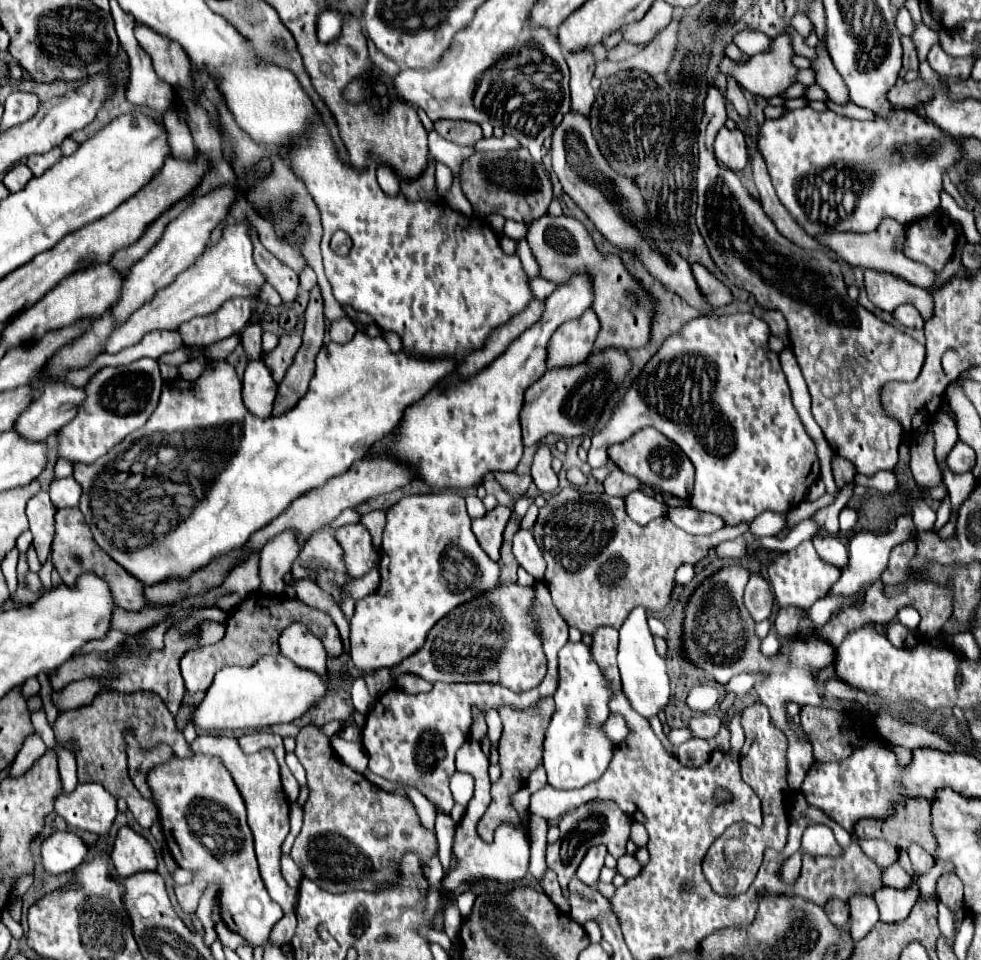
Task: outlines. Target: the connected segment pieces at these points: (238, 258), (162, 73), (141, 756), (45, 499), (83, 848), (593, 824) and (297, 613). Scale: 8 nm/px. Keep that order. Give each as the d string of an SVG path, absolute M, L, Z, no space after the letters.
M243 219L239 223L227 223L223 227L221 239L209 247L187 271L177 275L177 279L159 289L153 299L143 303L135 315L131 315L123 325L117 325L107 337L101 353L119 353L125 347L131 347L143 339L149 331L177 331L181 323L203 317L217 311L223 301L233 297L251 297L257 299L261 285L265 281L263 273L253 261L253 243L251 243L251 221Z
M141 23L135 27L135 37L139 45L153 59L155 73L171 85L191 87L191 61L179 43L171 43L171 39L163 39L163 35L155 35L149 27Z
M131 731L125 733L125 743L127 743L127 761L129 761L127 767L129 767L129 777L131 777L131 781L135 783L135 787L139 789L139 793L141 793L143 797L147 797L147 799L153 801L151 791L149 791L147 781L145 781L147 771L149 771L151 767L155 767L155 765L165 763L167 759L171 759L171 757L173 757L173 751L171 751L171 747L165 745L165 743L159 743L159 745L155 745L153 749L143 749L143 747L139 747L139 743L137 743L135 735L131 735Z
M39 491L29 503L27 503L27 517L31 525L33 535L33 547L39 555L39 561L45 563L50 555L51 544L55 532L55 507L51 505L49 493Z
M57 831L41 845L41 859L43 867L53 873L65 873L77 869L87 857L89 845L75 833Z
M593 801L593 803L587 803L587 805L571 811L571 813L565 813L561 817L561 821L559 821L559 831L561 831L559 841L553 843L553 845L549 843L547 845L547 851L545 851L547 867L557 873L561 889L567 889L571 877L575 875L581 859L585 857L585 853L587 853L587 849L591 845L603 843L609 849L609 853L613 857L617 857L617 859L621 855L625 855L625 845L627 845L627 839L629 839L629 827L631 827L629 817L625 817L615 803Z
M249 595L227 617L225 637L215 645L205 645L203 649L189 651L181 659L181 671L183 671L183 675L195 675L195 681L201 681L201 693L205 693L207 687L211 687L213 677L219 669L223 669L227 665L249 667L249 665L255 665L257 659L263 657L263 655L279 655L277 639L279 639L281 631L287 625L291 625L293 621L301 621L305 625L309 625L309 629L315 631L315 635L323 641L329 657L339 657L343 653L341 635L339 635L339 631L333 623L333 619L327 613L309 607L299 599L287 599L287 597L281 597L281 595L267 595L267 605L265 605L263 595Z

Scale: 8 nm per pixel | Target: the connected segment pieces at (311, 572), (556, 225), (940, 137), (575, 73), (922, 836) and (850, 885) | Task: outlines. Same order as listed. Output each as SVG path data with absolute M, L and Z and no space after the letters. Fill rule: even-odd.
M319 531L319 535L313 535L311 541L303 543L297 559L291 565L291 573L295 577L309 577L317 581L317 585L323 591L339 599L347 619L353 615L355 601L349 597L343 597L339 591L339 587L347 583L351 577L345 573L343 551L337 545L333 533Z
M543 215L529 225L527 243L533 251L533 257L539 263L539 275L553 283L567 283L571 275L577 271L587 271L593 277L595 301L593 311L599 317L601 329L593 345L595 351L603 351L603 347L619 347L619 349L637 349L649 341L651 335L651 299L645 289L629 275L625 265L617 255L603 257L593 245L591 235L575 217L551 217Z
M811 107L787 111L783 117L765 119L759 125L757 149L767 163L771 183L781 203L809 235L837 231L869 233L875 231L885 217L901 225L927 217L939 207L943 173L953 169L961 159L959 141L945 135L927 119L921 107L893 109L889 117L877 113L873 121L857 121L831 111L819 113ZM931 143L939 143L933 157L929 157ZM845 165L849 171L847 191L853 191L857 199L851 215L841 205L841 195L845 195ZM853 167L873 173L873 179L869 179L863 189L859 175L851 173L855 171ZM829 179L835 185L831 191Z
M591 49L581 53L567 53L567 65L571 69L571 111L579 115L589 115L591 105L595 101L595 91L591 87L593 71L595 71L595 59L591 55Z
M923 798L905 799L907 806L903 803L897 807L897 819L893 817L887 823L875 823L875 821L859 821L857 823L857 835L859 837L883 837L889 843L897 845L899 849L911 847L911 843L921 845L933 859L937 843L935 835L930 827L930 807Z
M839 825L835 827L835 839L837 839L839 847L843 849L843 855L839 855L839 857L811 857L811 855L805 855L799 881L793 883L791 893L801 895L801 897L805 897L805 899L823 907L831 897L839 897L839 899L847 901L853 893L873 895L875 889L881 887L883 869L871 859L867 859L867 855L861 851L861 847Z

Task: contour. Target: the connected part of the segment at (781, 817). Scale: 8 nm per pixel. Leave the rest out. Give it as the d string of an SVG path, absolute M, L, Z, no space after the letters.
M753 703L745 707L741 715L741 725L745 729L745 743L739 753L743 781L755 791L763 809L763 825L759 827L759 839L767 839L767 843L771 843L771 849L783 851L783 847L787 845L787 829L789 829L789 819L787 819L789 787L787 787L787 763L785 763L787 737L781 729L773 725L771 715L763 703Z

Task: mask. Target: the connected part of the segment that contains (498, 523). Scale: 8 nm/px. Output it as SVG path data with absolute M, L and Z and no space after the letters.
M497 505L485 517L475 519L473 525L471 525L479 545L483 547L483 551L493 561L499 561L499 549L501 549L501 543L503 543L503 531L505 531L505 525L507 525L509 517L511 517L511 509Z

